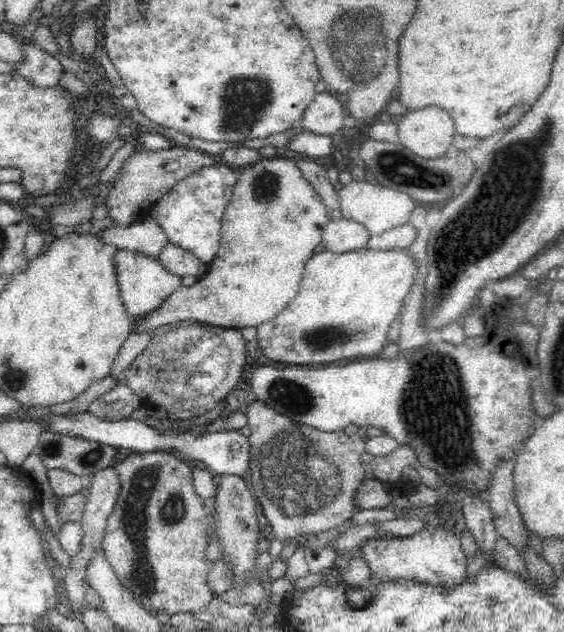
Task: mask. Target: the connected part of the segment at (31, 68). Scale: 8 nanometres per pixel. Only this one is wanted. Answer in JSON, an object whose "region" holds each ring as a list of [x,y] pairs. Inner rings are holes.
{"region":[[[29,38],[22,42],[21,47],[25,54],[25,61],[16,72],[26,81],[30,81],[30,85],[34,88],[54,87],[58,77],[55,58],[31,42]]]}

